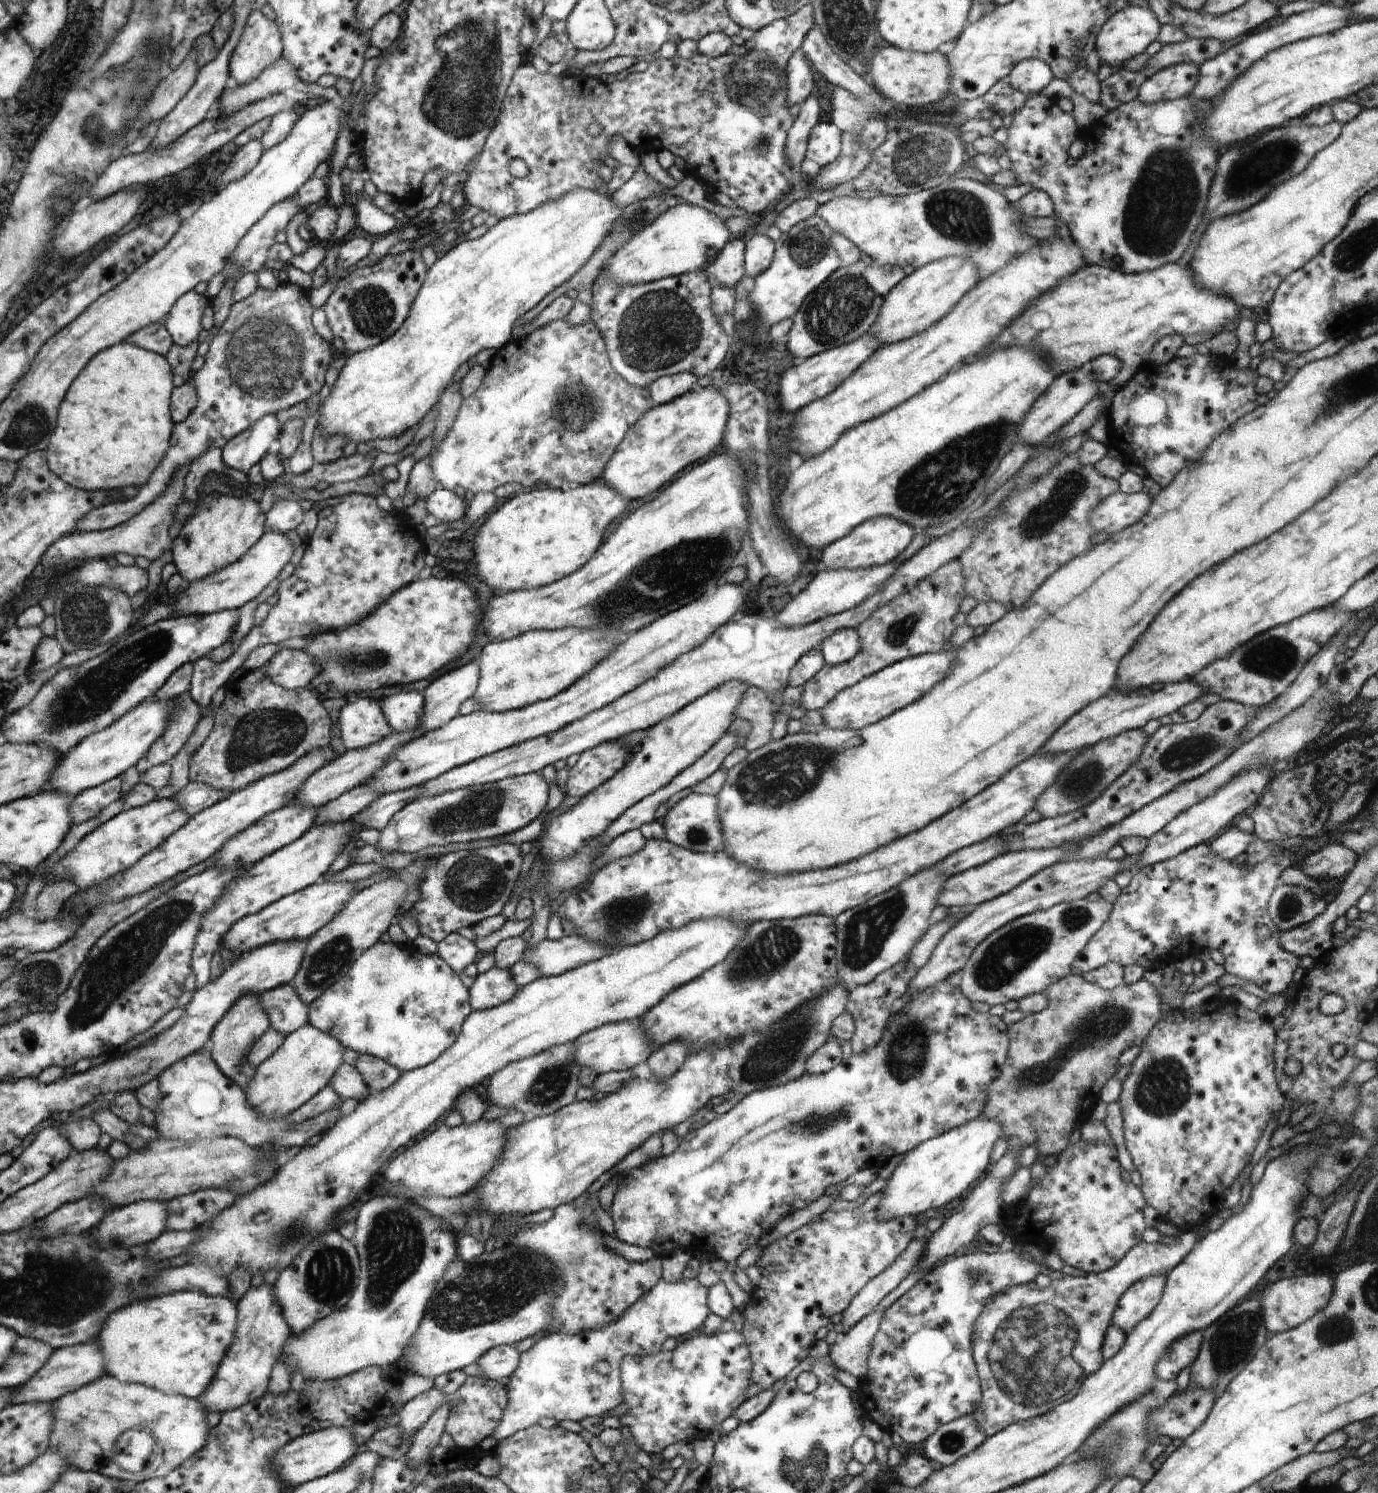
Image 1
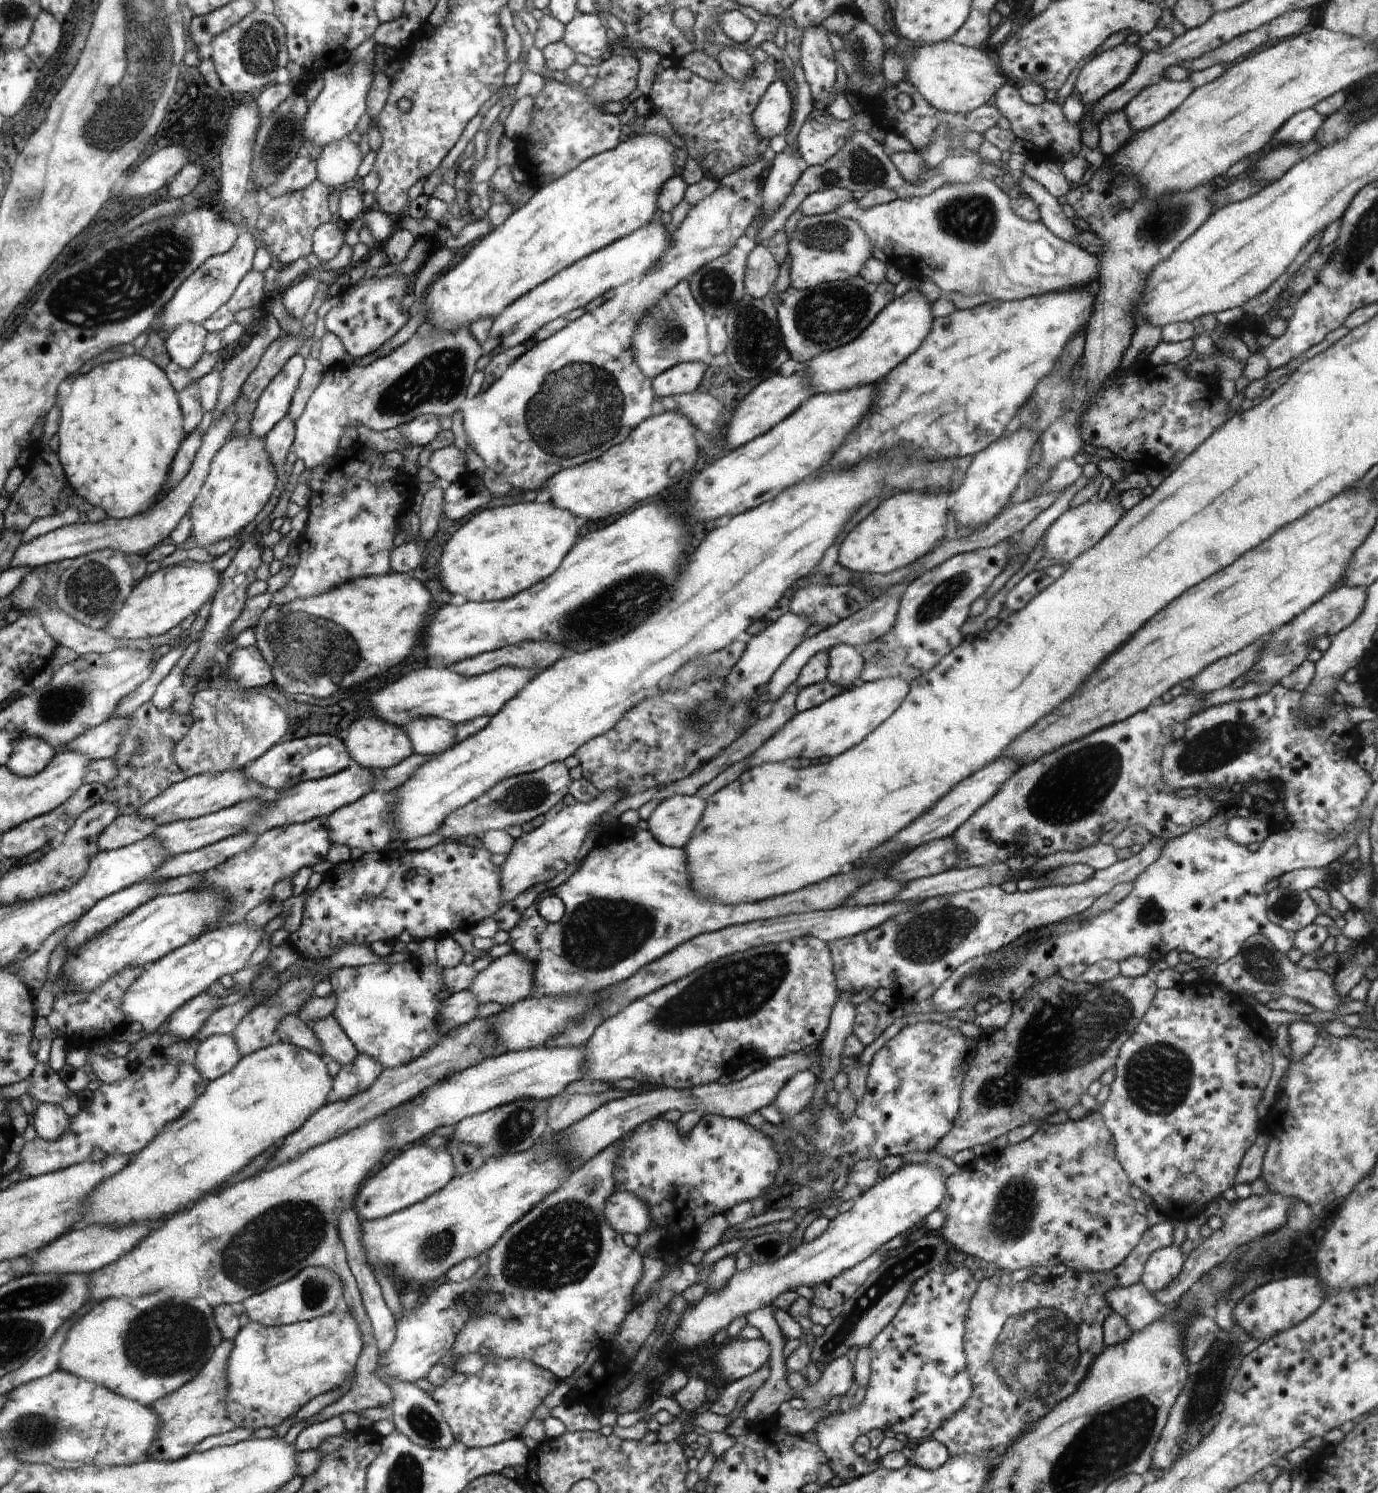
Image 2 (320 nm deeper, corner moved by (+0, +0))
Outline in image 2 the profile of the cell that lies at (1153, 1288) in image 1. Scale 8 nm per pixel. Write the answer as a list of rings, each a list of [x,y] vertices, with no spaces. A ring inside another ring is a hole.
[[[1170,1245],[1153,1252],[1143,1266],[1141,1282],[1152,1294],[1166,1288],[1180,1274],[1186,1255]]]

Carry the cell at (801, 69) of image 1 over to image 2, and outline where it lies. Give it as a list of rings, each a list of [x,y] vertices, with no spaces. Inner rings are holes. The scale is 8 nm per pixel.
[[[775,78],[760,100],[760,106],[756,108],[753,116],[756,130],[762,140],[774,138],[784,130],[788,132],[792,114],[792,98],[788,88],[782,80]]]

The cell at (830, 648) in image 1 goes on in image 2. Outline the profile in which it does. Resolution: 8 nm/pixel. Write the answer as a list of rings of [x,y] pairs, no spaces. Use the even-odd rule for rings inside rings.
[[[839,644],[829,652],[827,681],[844,689],[858,686],[863,671],[863,658],[860,648]]]

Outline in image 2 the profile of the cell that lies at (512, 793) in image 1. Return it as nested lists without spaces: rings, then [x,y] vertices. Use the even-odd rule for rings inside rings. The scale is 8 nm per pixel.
[[[550,763],[540,770],[506,778],[480,798],[450,814],[434,833],[453,842],[468,835],[475,836],[477,832],[504,831],[514,824],[522,826],[526,822],[536,823],[568,794],[571,782],[568,766],[564,763]]]

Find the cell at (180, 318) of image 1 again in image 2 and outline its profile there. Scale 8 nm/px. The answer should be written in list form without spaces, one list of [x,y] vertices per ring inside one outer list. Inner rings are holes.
[[[190,321],[166,336],[165,347],[171,360],[186,370],[200,362],[204,354],[204,338],[206,328]]]

